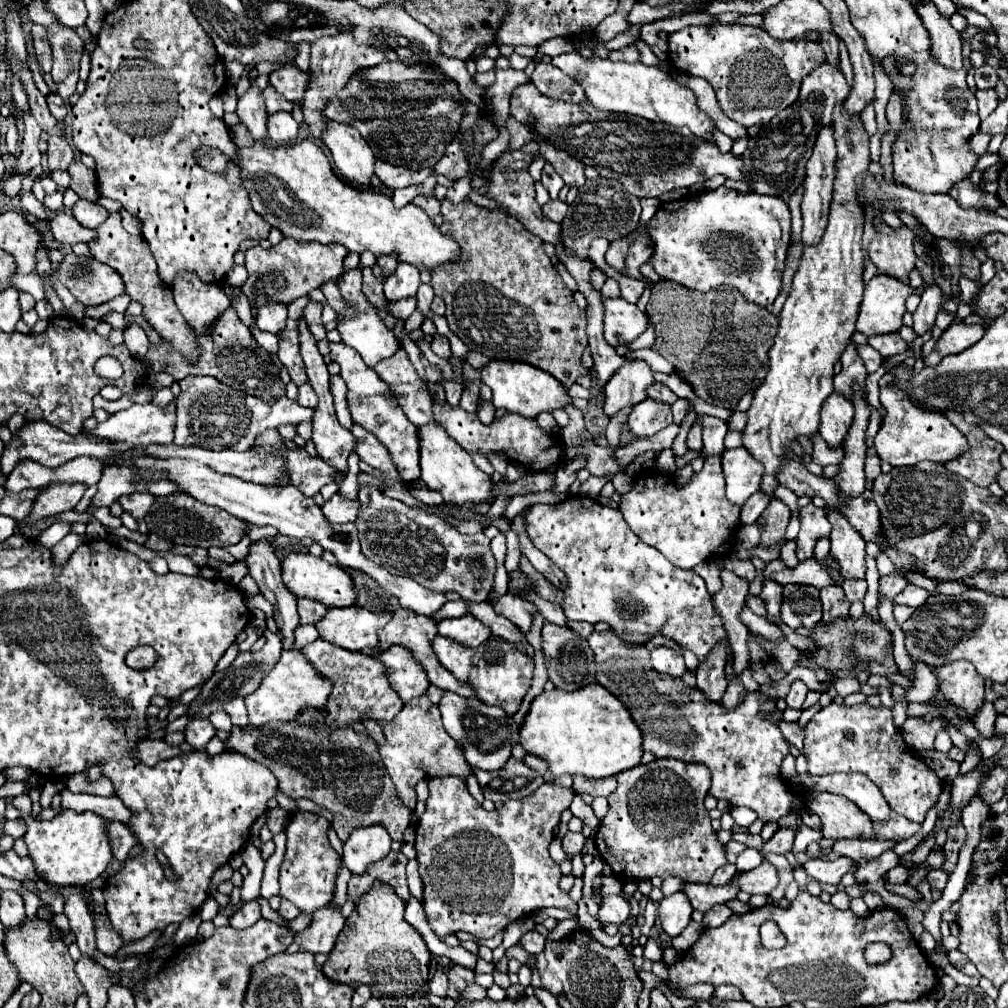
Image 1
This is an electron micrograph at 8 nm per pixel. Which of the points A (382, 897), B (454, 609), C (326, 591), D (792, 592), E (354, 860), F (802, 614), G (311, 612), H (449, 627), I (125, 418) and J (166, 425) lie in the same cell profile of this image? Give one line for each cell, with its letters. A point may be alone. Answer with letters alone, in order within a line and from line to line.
A
B
C
D F
E
G
H
I J

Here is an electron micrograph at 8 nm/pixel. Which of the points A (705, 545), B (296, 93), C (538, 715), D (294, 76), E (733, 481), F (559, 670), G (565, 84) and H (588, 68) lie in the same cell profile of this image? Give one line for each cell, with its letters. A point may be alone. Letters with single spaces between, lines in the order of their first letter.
A
B D
C
E
F
G
H

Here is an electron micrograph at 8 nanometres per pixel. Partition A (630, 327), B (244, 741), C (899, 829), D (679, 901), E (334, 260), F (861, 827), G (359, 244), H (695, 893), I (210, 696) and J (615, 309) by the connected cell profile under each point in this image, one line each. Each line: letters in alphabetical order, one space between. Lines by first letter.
A J
B
C
D
E
F
G
H
I

